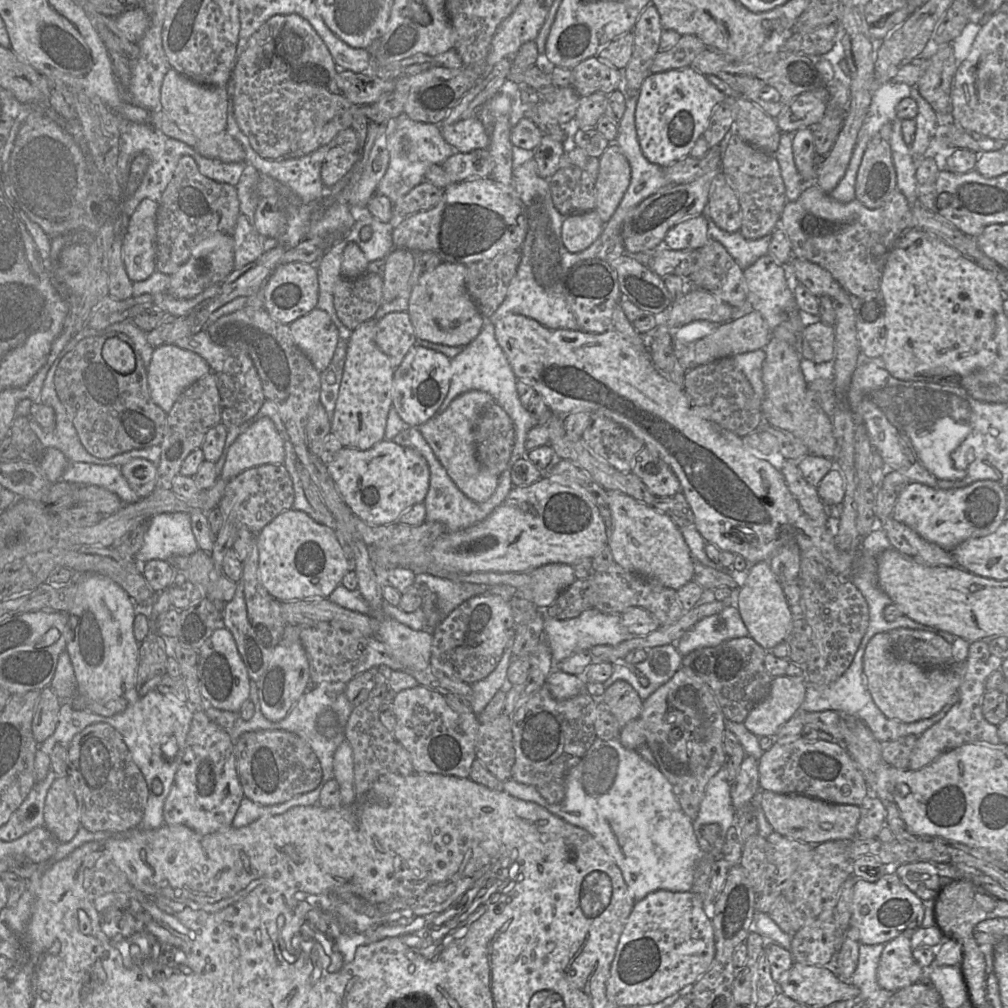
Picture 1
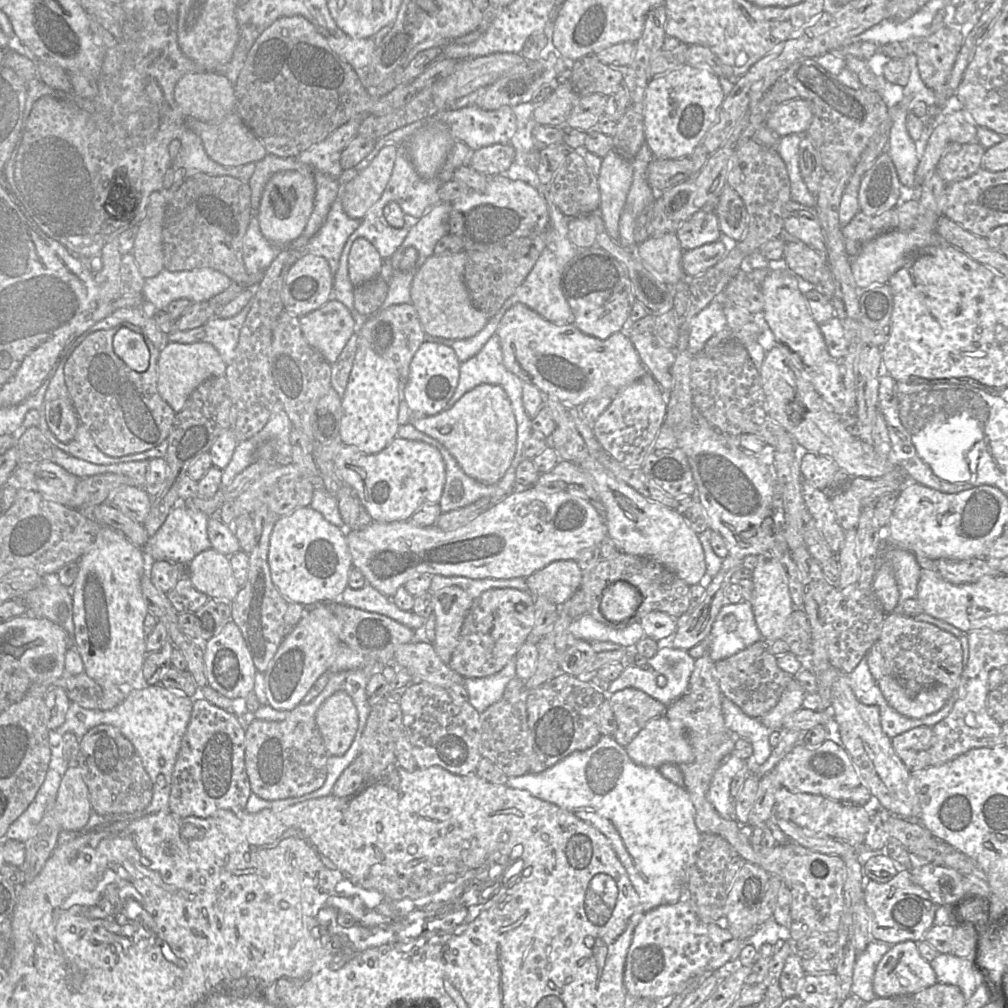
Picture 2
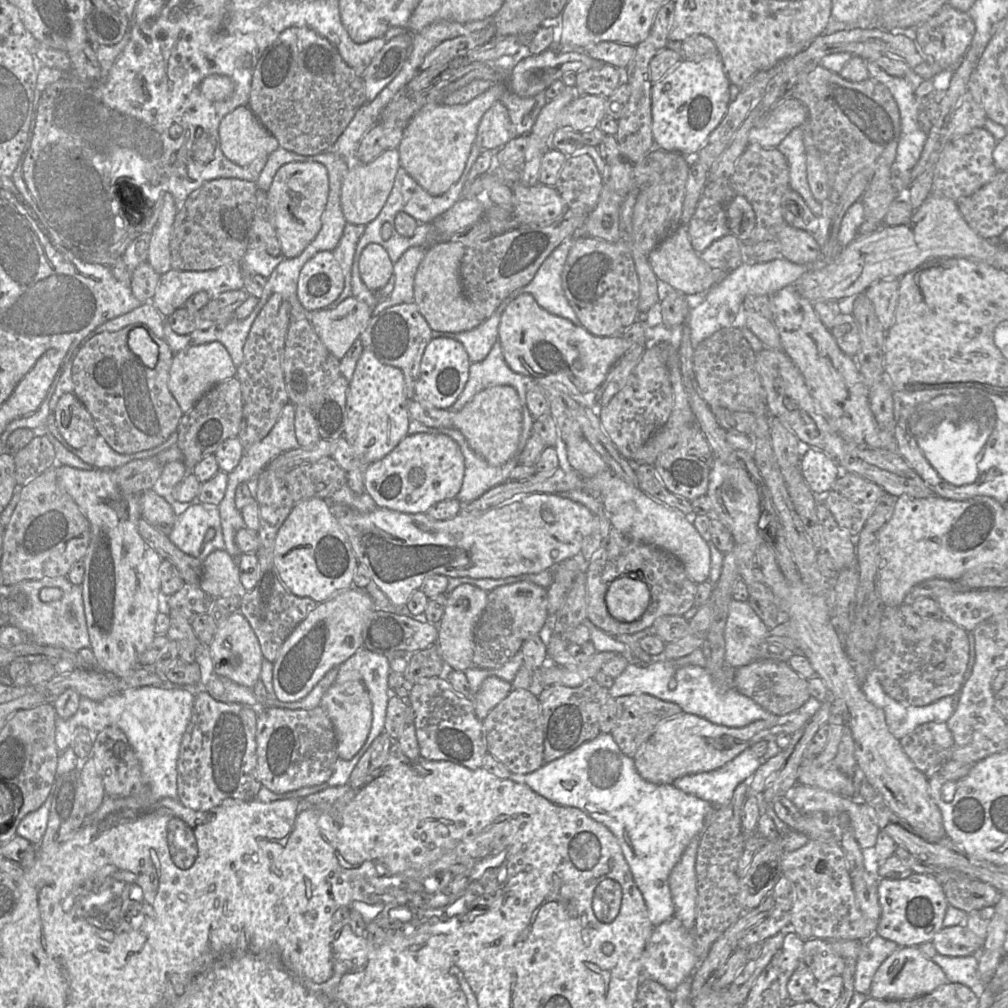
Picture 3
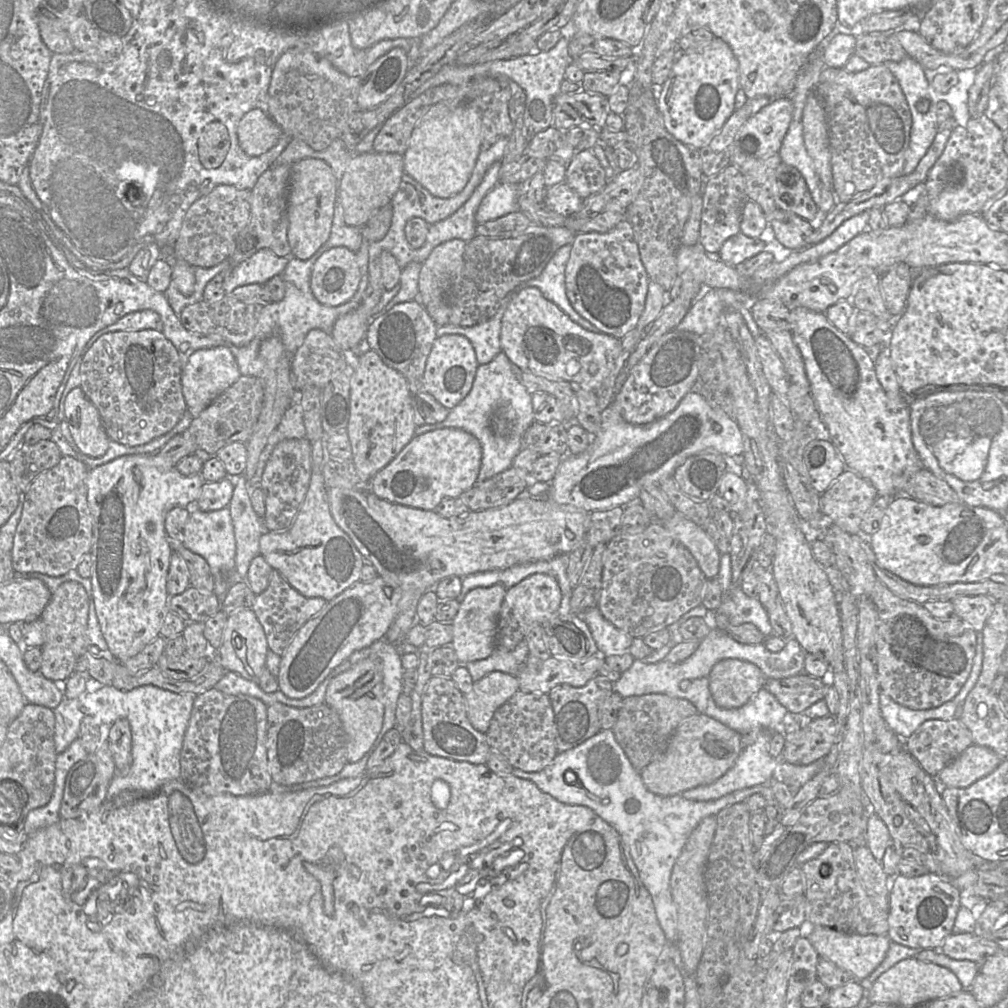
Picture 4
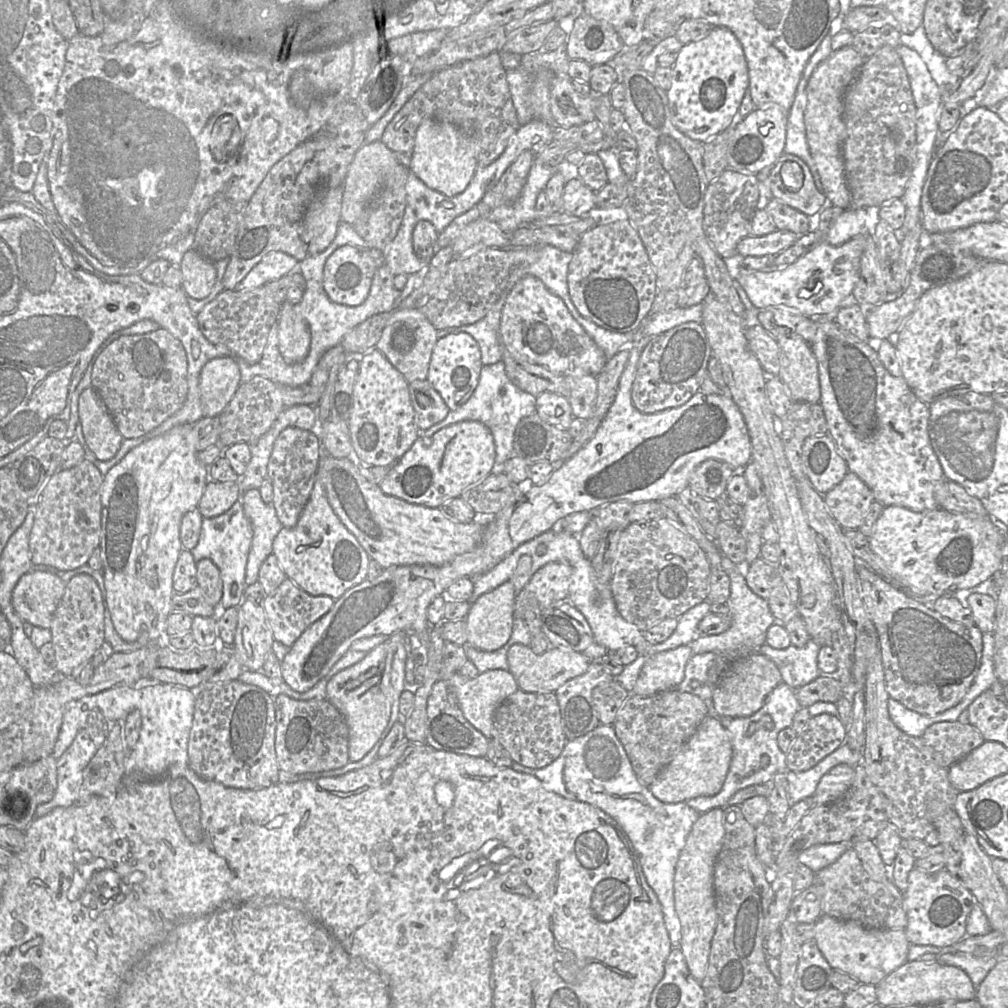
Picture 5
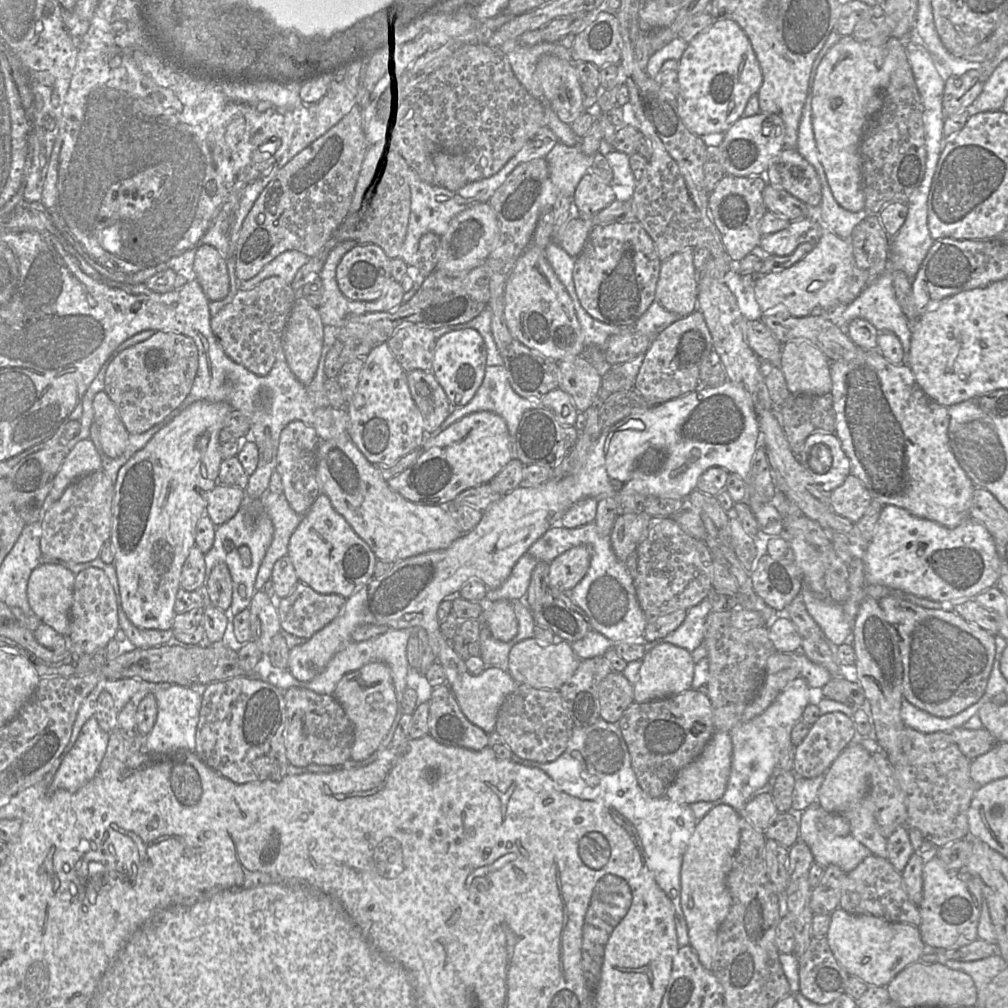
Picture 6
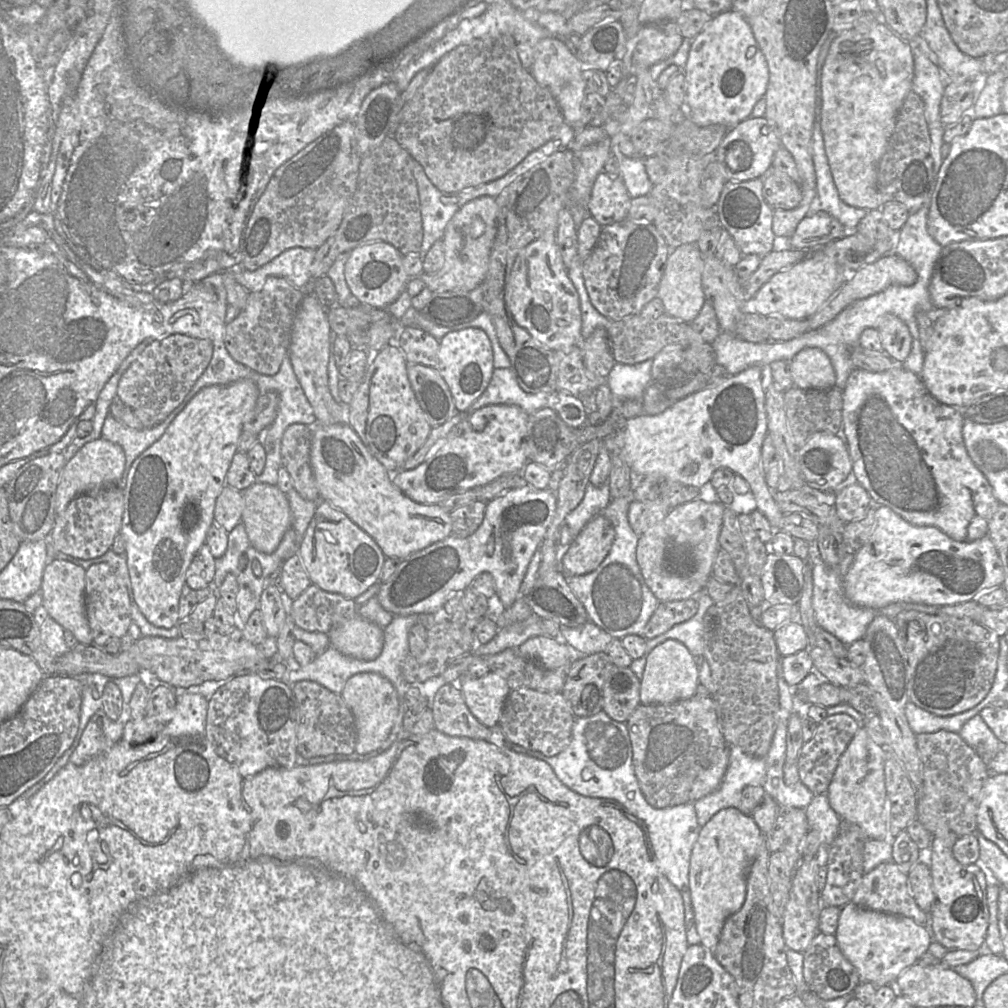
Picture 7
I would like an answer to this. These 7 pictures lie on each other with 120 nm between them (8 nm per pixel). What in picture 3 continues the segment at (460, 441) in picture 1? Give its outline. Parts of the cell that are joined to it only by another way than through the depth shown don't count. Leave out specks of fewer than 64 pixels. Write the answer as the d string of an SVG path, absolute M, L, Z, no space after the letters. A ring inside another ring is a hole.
M493 386L484 389L459 411L435 408L411 399L409 415L411 420L428 427L459 430L474 452L492 466L503 465L515 454L523 425L520 400L516 390L510 386Z

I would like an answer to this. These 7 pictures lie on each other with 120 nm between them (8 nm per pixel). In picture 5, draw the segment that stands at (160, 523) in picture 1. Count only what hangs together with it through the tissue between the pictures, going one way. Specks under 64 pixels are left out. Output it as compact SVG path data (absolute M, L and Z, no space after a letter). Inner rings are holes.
M241 499L225 513L202 520L201 532L197 545L190 550L197 561L208 558L218 567L223 583L223 594L220 609L238 607L243 601L243 591L247 586L245 583L246 564L251 547L253 529L246 517Z

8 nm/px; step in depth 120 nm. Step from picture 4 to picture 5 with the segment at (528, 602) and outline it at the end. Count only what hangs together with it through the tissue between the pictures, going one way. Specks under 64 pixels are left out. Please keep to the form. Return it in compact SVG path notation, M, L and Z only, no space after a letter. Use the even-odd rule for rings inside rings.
M550 562L540 568L529 580L526 586L516 595L514 618L524 619L527 603L530 599L537 599L541 612L543 609L555 607L556 602L568 600L569 586L571 584L572 567L568 563Z

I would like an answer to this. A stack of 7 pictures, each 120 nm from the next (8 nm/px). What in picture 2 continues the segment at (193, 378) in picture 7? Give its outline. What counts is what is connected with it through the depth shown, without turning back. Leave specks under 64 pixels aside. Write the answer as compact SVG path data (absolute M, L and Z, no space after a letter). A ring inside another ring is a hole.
M115 326L117 330L98 330L88 335L71 353L64 364L65 383L70 395L71 403L78 415L79 421L90 432L96 446L107 456L121 457L136 453L145 452L155 448L167 439L176 415L171 406L160 396L157 387L158 381L158 358L160 350L156 349L152 343L135 329L128 326Z

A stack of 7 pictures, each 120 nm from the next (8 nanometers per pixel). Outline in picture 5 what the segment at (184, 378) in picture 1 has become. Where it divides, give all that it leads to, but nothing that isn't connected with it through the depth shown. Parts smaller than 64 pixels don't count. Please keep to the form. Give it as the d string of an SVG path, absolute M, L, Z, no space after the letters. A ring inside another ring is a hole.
M219 357L208 361L199 378L203 416L218 416L233 398L240 380L240 369L233 358Z

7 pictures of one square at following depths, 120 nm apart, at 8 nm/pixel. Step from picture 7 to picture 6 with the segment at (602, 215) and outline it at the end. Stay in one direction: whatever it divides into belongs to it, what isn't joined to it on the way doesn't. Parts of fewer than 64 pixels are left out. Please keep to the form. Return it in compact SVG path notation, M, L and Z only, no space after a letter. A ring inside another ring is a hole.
M585 174L576 186L572 203L579 211L580 218L591 220L593 215L616 200L610 184L604 183L594 174Z

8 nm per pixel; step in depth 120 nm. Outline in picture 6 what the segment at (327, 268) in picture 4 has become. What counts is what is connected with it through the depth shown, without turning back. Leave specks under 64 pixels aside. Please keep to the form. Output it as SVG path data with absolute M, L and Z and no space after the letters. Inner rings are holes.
M357 244L339 262L336 279L345 297L353 301L374 301L387 288L390 261L376 244Z

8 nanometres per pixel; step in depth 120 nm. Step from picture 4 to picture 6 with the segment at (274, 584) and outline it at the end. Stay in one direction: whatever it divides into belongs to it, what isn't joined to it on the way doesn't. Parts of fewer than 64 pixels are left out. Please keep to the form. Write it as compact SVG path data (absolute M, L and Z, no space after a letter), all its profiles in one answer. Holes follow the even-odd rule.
M298 582L292 592L276 601L281 631L308 639L335 619L346 599L321 594Z

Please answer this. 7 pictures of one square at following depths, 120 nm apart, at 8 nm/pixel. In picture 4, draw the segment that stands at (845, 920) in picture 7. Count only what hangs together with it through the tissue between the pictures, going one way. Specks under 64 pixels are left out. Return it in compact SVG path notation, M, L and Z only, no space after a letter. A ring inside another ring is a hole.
M814 926L809 941L821 958L850 972L857 980L867 978L884 960L891 940L888 935L848 934L825 926Z

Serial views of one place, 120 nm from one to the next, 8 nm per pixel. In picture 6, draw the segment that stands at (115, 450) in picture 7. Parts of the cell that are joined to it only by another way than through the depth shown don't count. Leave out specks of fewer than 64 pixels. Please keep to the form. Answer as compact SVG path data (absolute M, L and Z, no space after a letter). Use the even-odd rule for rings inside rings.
M80 440L65 456L57 472L52 489L45 499L44 510L60 499L65 489L75 480L102 468L100 454L92 440Z

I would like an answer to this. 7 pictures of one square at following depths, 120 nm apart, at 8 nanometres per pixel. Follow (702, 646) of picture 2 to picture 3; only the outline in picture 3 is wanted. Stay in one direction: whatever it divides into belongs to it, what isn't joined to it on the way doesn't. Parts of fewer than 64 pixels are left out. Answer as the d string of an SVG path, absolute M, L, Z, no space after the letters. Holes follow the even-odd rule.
M732 598L724 631L725 664L738 668L768 653L764 643L768 631L747 601Z

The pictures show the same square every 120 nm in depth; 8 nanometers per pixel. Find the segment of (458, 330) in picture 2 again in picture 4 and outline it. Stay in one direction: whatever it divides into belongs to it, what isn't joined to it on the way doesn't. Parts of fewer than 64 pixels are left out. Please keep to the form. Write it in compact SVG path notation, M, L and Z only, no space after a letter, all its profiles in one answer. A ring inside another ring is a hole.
M446 241L435 247L422 263L419 274L419 301L438 326L450 323L445 294L459 274L467 242Z

